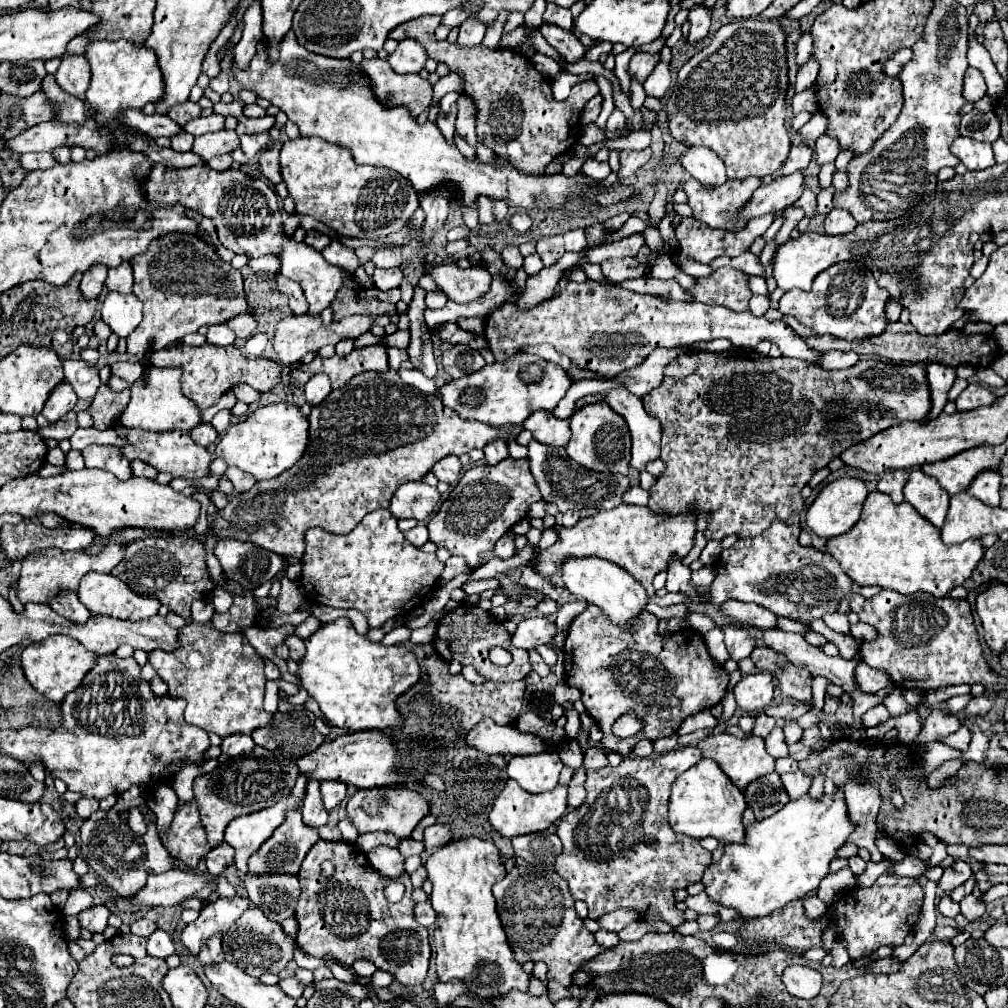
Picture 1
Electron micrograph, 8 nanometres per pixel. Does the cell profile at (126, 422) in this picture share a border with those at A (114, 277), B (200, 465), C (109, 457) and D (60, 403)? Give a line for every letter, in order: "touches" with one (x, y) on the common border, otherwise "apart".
A: apart
B: touches (151, 430)
C: apart
D: apart

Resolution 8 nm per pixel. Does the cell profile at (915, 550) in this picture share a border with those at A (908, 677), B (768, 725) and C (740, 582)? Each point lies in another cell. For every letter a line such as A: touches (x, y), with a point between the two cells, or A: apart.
A: touches (914, 592)
B: apart
C: touches (840, 566)

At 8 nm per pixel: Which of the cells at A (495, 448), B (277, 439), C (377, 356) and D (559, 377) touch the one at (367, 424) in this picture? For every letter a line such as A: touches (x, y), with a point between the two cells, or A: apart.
A: touches (490, 441)
B: touches (299, 458)
C: touches (360, 373)
D: touches (464, 417)

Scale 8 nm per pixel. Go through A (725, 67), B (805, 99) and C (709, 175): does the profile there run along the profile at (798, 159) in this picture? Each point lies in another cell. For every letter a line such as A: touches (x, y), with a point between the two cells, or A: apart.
A: touches (786, 159)
B: apart
C: apart

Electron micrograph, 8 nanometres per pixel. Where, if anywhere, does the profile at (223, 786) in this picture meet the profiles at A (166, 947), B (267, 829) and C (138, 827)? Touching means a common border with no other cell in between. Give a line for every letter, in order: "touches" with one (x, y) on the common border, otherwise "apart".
A: apart
B: touches (262, 809)
C: apart

